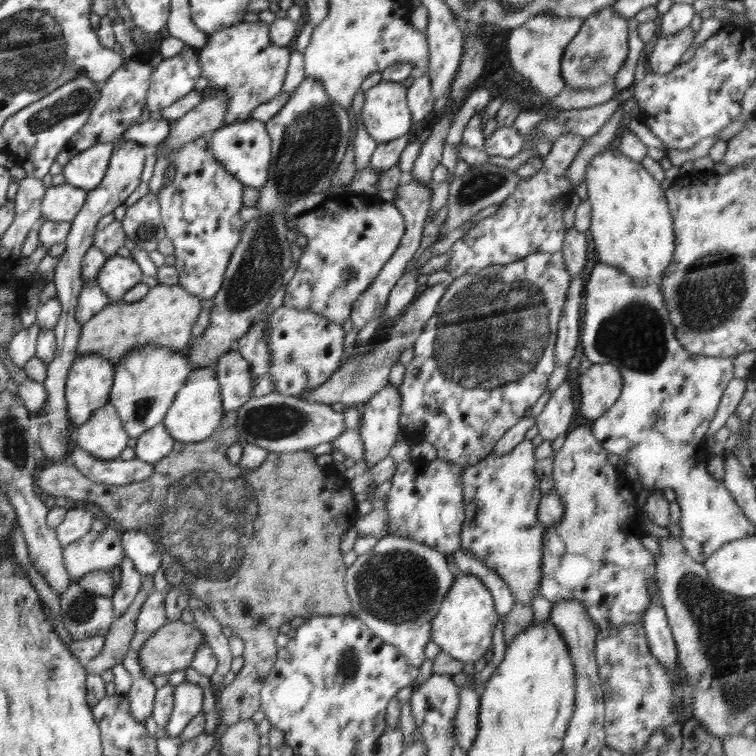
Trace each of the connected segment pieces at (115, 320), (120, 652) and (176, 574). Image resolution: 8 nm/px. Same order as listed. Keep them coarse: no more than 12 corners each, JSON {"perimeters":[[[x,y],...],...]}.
{"perimeters":[[[180,284],[110,303],[80,354],[118,366],[148,346],[185,351],[203,309]],[[153,575],[105,634],[101,653],[86,663],[90,674],[102,674],[128,654],[136,617],[154,592]],[[238,410],[154,473],[37,485],[145,531],[245,644],[218,737],[261,709],[279,627],[352,614],[351,482],[307,450],[230,463]]]}

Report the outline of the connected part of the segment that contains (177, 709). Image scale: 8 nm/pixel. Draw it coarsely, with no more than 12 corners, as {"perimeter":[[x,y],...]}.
{"perimeter":[[200,685],[175,686],[174,707],[165,730],[179,736],[202,711]]}

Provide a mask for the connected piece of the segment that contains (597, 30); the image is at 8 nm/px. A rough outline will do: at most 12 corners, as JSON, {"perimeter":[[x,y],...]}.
{"perimeter":[[603,7],[565,48],[569,89],[612,80],[628,56],[628,20]]}

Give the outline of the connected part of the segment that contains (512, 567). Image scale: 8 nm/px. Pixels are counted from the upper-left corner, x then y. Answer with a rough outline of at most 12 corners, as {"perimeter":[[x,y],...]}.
{"perimeter":[[535,445],[462,472],[461,548],[515,603],[539,594]]}

